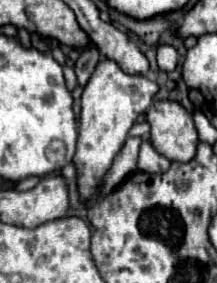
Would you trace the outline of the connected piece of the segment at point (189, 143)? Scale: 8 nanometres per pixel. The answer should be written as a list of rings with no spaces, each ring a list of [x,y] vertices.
[[[170,99],[154,101],[146,109],[146,121],[150,123],[150,143],[170,161],[188,161],[196,155],[198,133],[192,115]]]

